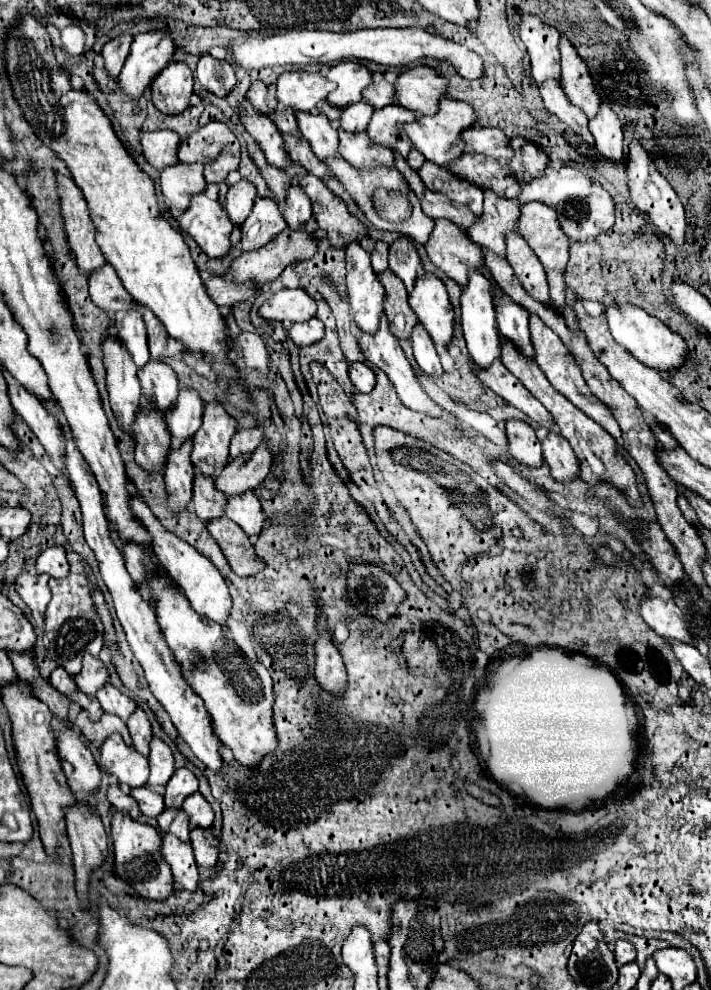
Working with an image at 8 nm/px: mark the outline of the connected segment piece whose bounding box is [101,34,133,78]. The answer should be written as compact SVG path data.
M123 34L123 36L119 36L119 38L113 38L113 40L109 40L105 46L103 46L103 52L101 52L101 56L103 56L103 60L105 60L105 70L107 70L107 74L111 76L111 78L117 78L119 76L119 72L121 72L121 68L123 68L123 62L125 62L125 58L127 58L127 54L129 54L129 44L131 44L131 36L129 34Z

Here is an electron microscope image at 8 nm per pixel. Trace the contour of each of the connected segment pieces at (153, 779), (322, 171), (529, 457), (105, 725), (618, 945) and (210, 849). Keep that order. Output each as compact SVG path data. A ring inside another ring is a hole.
M159 738L151 740L149 764L151 764L151 776L149 776L145 786L147 788L165 786L169 782L169 778L173 776L173 772L175 772L175 764L173 764L173 754L171 754L169 746Z
M283 136L283 140L285 140L289 156L293 156L293 160L297 160L301 166L305 166L309 174L315 174L321 180L329 176L329 170L325 168L325 164L321 164L317 160L317 156L313 156L313 152L309 150L309 144L305 144L305 140L301 140L301 138L293 140L293 136Z
M519 420L507 422L507 438L509 438L509 450L511 456L517 458L525 466L539 468L543 464L541 456L541 442L535 436L535 430Z
M103 714L99 722L95 722L95 738L91 738L93 742L103 742L109 734L113 732L119 732L123 736L123 740L131 746L131 736L127 732L127 726L117 718L117 716L111 716L111 714Z
M617 940L615 942L615 960L619 966L627 962L635 962L635 948L627 940Z
M193 828L191 830L191 846L193 846L199 868L213 868L217 864L217 842L215 842L211 830Z

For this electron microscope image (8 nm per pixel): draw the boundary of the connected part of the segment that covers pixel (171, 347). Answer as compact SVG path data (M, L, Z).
M143 308L141 314L143 314L145 326L147 326L149 352L151 352L151 358L153 358L153 360L163 360L163 358L169 358L169 356L175 356L175 354L181 354L181 352L183 352L181 342L173 340L173 338L161 328L161 322L155 320L155 316L149 316L149 308Z

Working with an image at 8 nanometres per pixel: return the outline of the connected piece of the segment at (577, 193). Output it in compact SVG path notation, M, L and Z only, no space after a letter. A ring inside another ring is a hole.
M549 166L541 176L523 184L519 194L519 204L523 206L527 202L537 202L537 200L547 204L559 214L561 228L565 228L567 236L571 236L573 242L585 242L589 238L595 238L597 234L609 230L615 222L615 206L609 192L605 192L599 184L593 184L577 168L563 166L555 170Z

